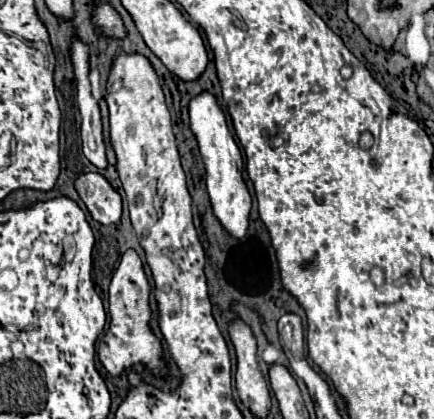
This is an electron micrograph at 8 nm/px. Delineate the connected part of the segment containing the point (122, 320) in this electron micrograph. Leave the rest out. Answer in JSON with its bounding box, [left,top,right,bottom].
[98,250,168,376]

